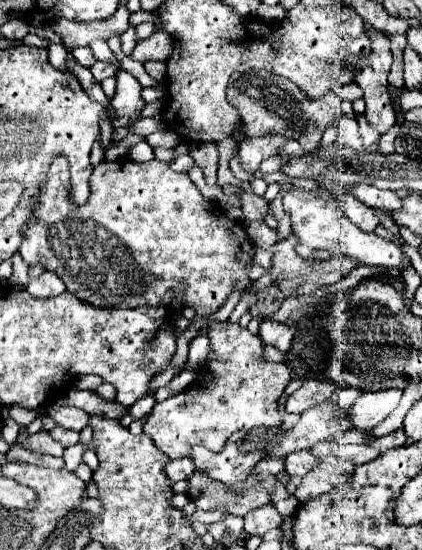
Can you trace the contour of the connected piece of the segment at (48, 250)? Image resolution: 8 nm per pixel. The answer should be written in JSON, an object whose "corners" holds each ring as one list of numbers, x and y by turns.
{"corners":[[57,156,53,160,53,166,49,170,49,178,45,182,45,186,41,188,41,202,37,206,37,212,33,212,33,218,29,220,29,226,25,226,25,234,23,234,23,242,21,242,21,256,29,266,41,264,45,270,55,272,67,286,67,290,77,296,79,300,97,306,97,308,131,308,133,304,137,306,171,306,177,300,177,292,183,292,183,300,181,306,191,306,195,308,197,316,211,316,215,314,227,300,227,296,233,290,245,292,251,288,251,282,247,278,247,268,253,262,253,254,255,254,255,246,247,240,247,234,243,230,243,224,237,220,231,220,225,216,225,212,215,206,213,202,205,200,199,190,195,188,195,184,189,180,187,172,175,172,171,170,171,166,167,162,161,160,151,160,151,162,129,162,129,160,117,160,117,162,101,162,99,166,95,166,93,174,91,174,91,196,89,202,85,206,73,206,69,202,69,164,65,158]]}

